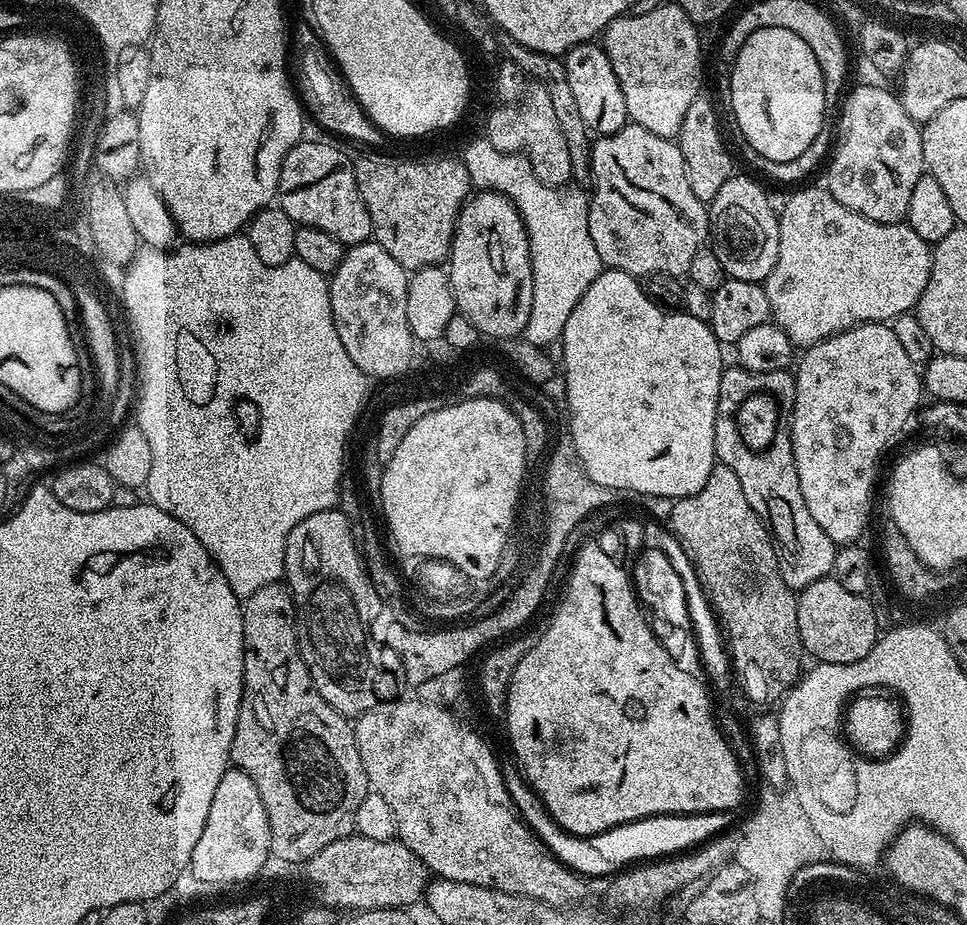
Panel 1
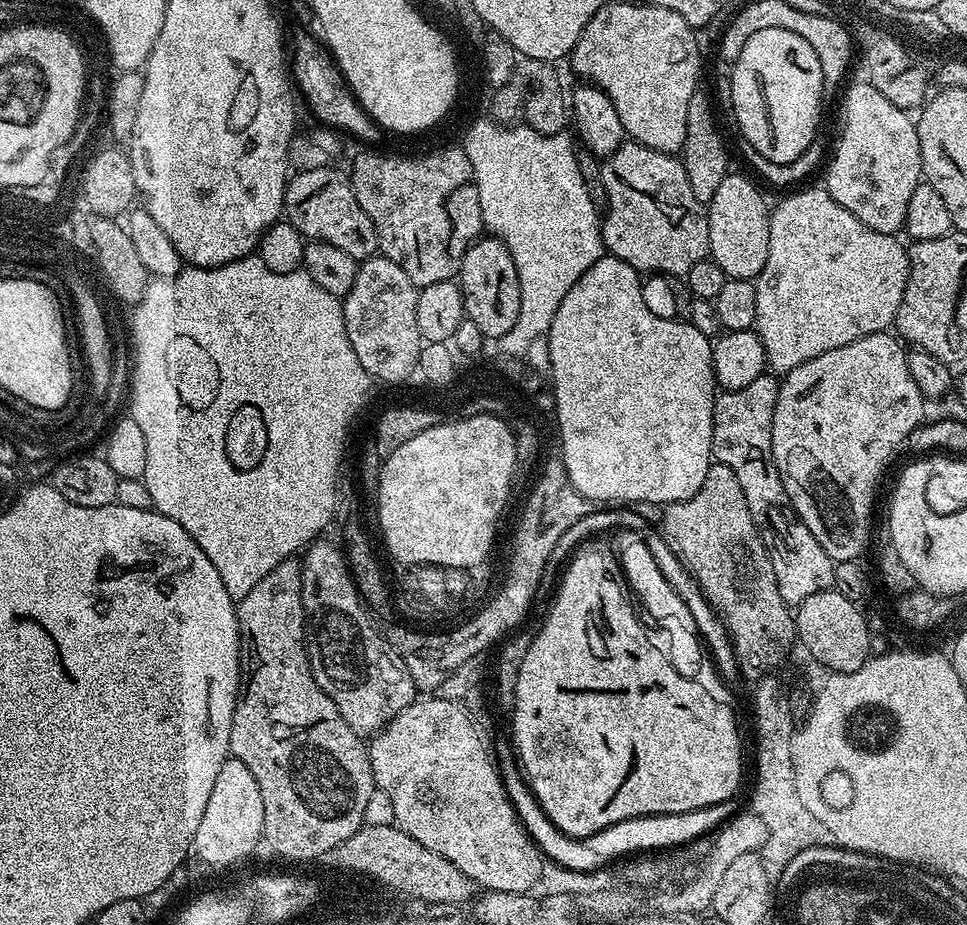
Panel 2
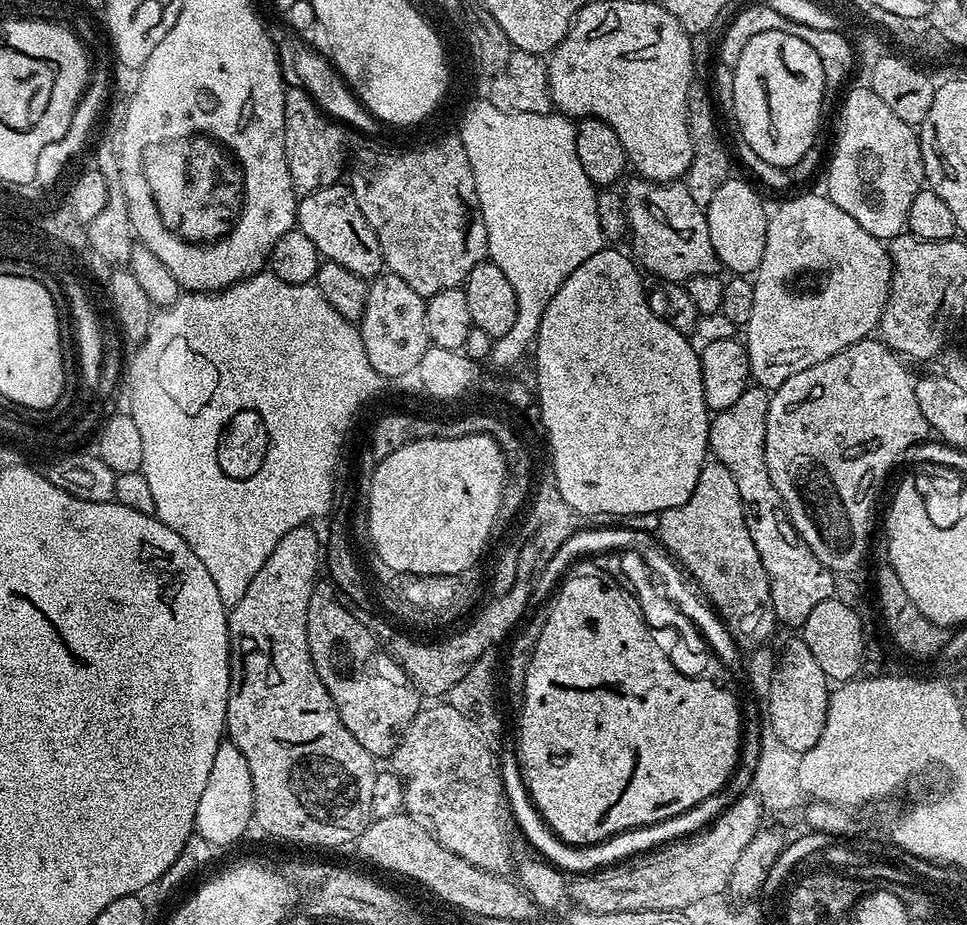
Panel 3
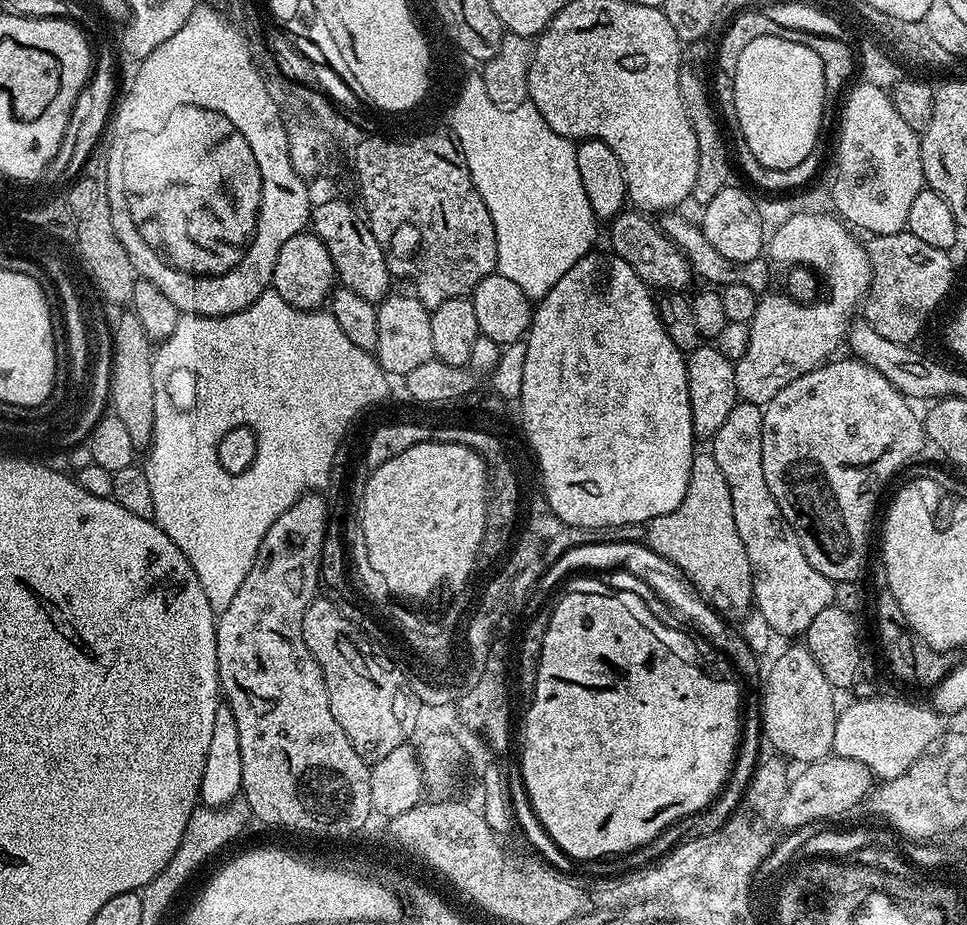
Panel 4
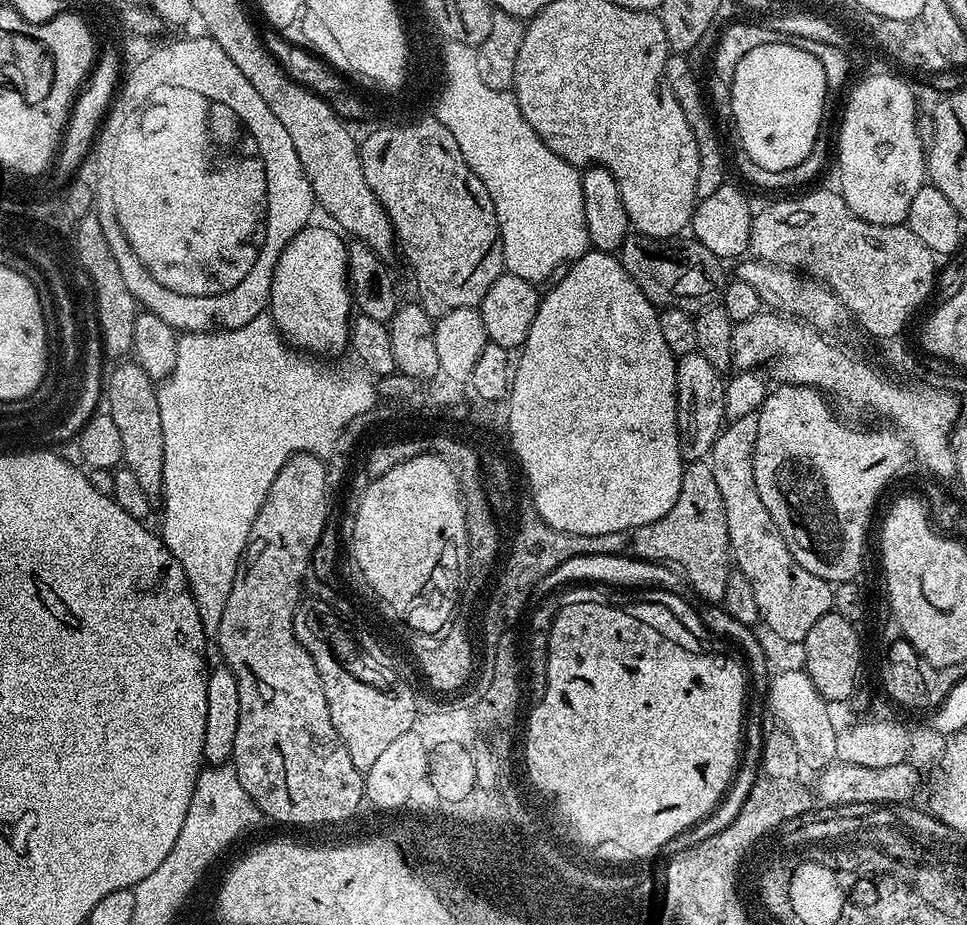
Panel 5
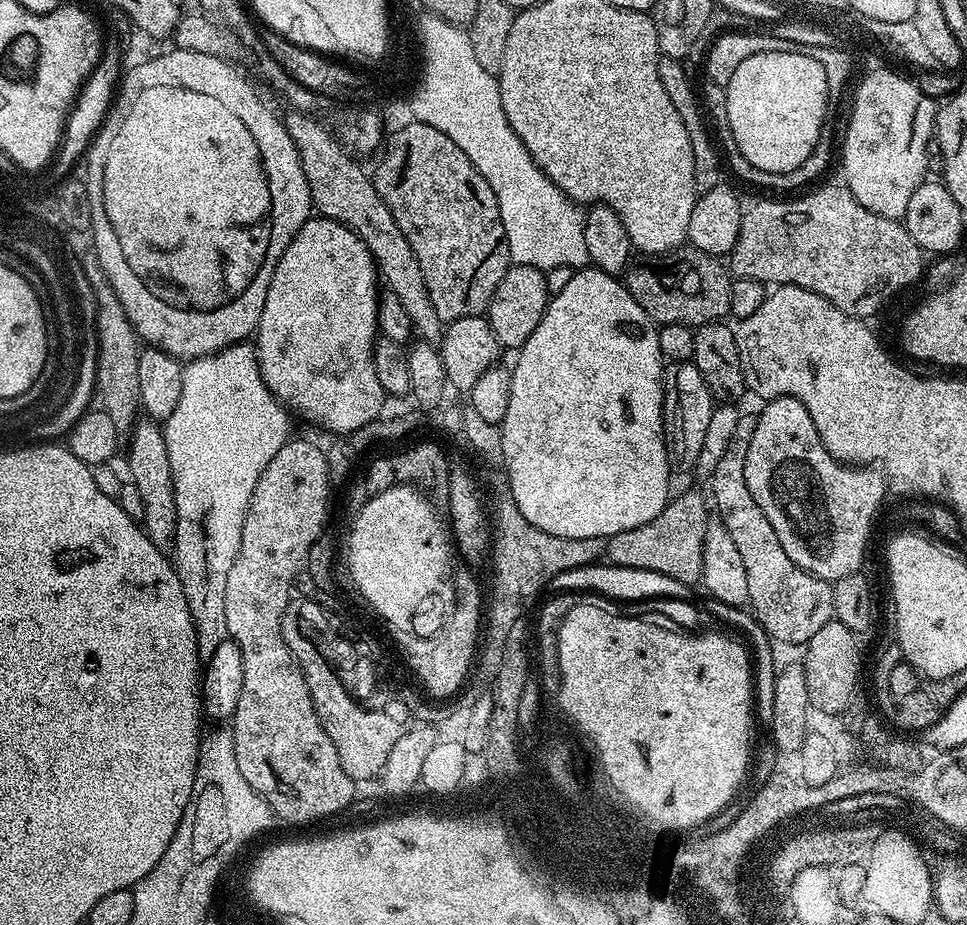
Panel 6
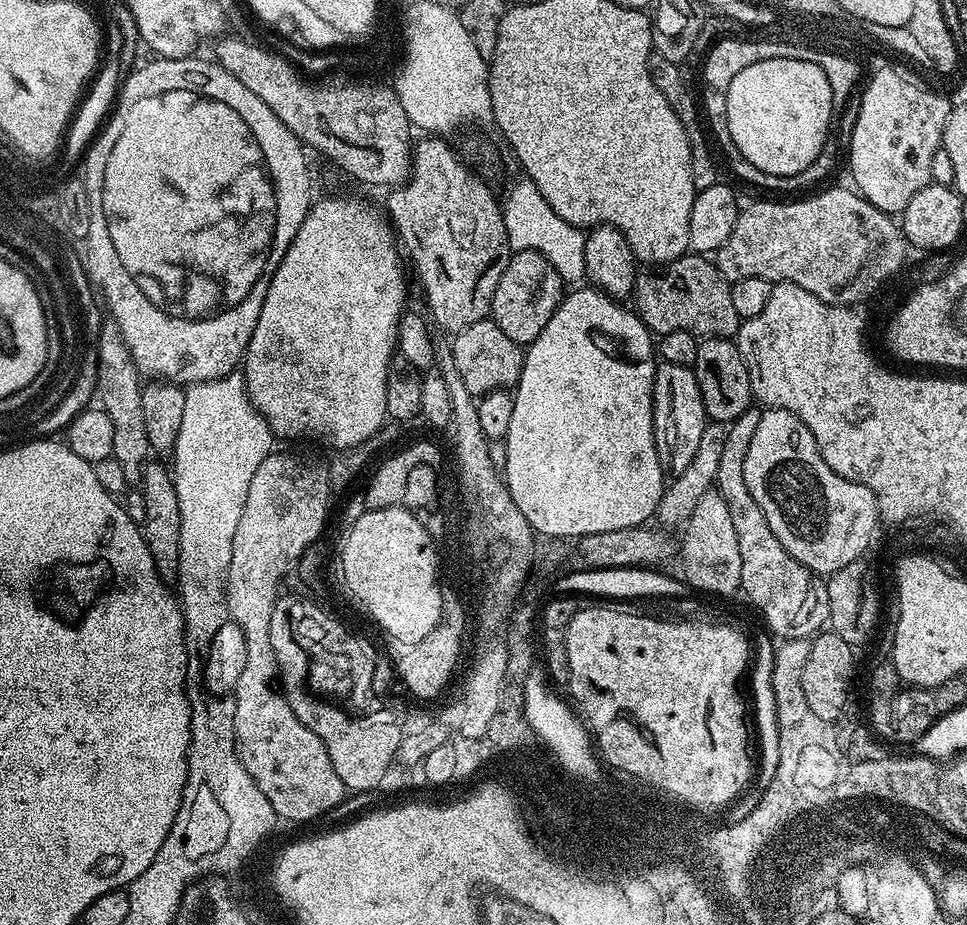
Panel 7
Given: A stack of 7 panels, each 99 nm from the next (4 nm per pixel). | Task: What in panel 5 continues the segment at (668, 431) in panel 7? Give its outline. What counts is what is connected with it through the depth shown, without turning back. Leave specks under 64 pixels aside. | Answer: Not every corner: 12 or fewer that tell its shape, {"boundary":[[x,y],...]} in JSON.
{"boundary":[[700,352],[676,361],[685,462],[711,453],[724,427],[725,377]]}

